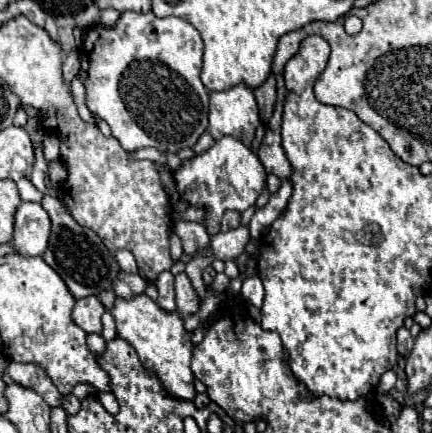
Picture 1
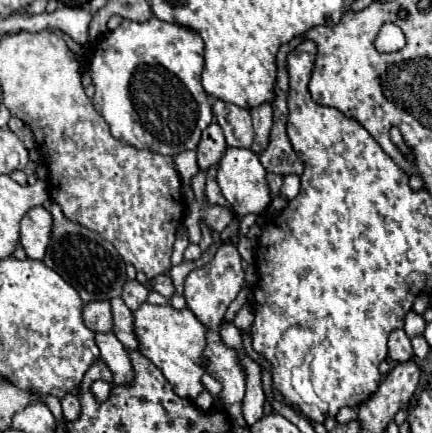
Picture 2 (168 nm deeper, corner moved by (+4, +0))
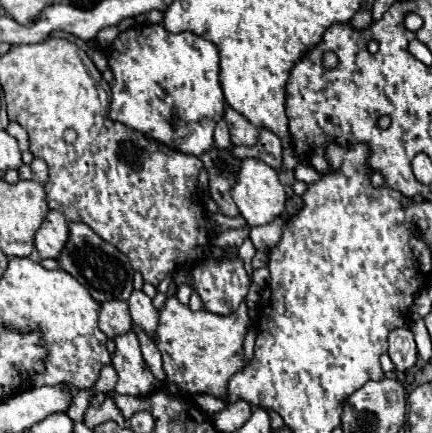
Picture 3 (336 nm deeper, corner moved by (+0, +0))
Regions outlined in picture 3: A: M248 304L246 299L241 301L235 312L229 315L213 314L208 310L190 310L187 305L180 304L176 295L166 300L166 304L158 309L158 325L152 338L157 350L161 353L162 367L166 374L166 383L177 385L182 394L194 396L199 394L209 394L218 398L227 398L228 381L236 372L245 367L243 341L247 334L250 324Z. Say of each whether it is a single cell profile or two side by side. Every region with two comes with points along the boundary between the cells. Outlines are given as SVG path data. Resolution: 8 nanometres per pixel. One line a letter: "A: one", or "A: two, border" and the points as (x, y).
A: one

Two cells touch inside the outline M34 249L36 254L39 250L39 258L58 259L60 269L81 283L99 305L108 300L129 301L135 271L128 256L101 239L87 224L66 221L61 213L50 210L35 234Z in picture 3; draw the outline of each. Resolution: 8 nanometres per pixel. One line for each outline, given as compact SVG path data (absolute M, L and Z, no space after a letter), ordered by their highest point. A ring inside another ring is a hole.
M50 210L43 219L34 239L36 254L39 258L58 259L69 236L67 221L61 213Z
M67 221L67 225L69 236L58 258L60 269L65 270L81 283L99 305L108 300L129 301L131 291L134 289L135 271L131 267L128 256L113 244L101 239L87 224Z

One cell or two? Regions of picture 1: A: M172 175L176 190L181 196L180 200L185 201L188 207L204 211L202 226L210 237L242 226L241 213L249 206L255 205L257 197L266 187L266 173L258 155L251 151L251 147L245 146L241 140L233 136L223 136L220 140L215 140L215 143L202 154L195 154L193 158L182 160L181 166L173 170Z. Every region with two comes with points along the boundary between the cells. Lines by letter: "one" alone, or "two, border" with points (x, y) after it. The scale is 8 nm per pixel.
A: two, border (240, 213), (235, 209), (227, 210), (220, 220), (220, 232)

